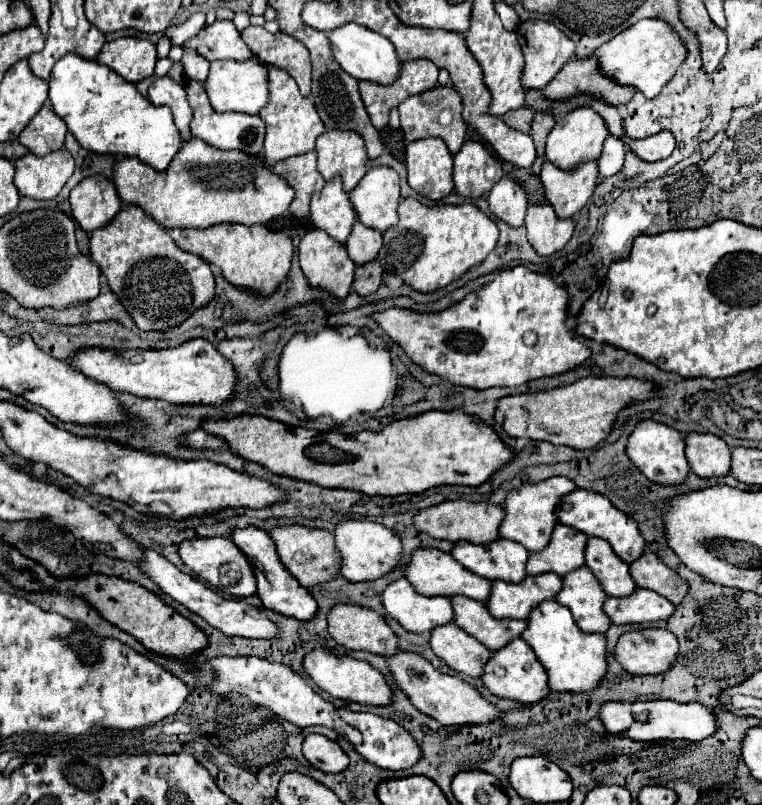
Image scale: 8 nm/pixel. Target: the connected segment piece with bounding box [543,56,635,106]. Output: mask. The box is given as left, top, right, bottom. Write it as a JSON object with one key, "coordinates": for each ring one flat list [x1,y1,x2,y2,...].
{"coordinates":[[595,56,575,58,563,66,563,72,551,80,545,88,545,98,563,100,577,92,587,92,591,96,599,96,609,104,627,104,635,94,635,88,623,88,623,84,615,84,615,80,607,80,599,76,595,66]]}

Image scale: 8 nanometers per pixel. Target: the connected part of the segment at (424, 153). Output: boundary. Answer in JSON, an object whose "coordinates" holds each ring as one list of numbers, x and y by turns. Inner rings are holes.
{"coordinates":[[423,138,407,146,409,186,429,198,441,200,453,192,453,156,441,138]]}

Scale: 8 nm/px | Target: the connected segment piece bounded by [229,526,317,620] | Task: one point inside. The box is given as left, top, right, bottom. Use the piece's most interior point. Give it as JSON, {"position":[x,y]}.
{"position":[278,590]}

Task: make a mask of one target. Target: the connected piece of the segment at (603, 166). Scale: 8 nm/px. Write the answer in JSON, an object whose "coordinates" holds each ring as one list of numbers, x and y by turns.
{"coordinates":[[609,136,605,140,605,146,603,146,603,154,599,156,599,174,601,178,607,178,607,176,613,176,621,170,623,166,623,158,625,158,625,144,621,138,617,136]]}

